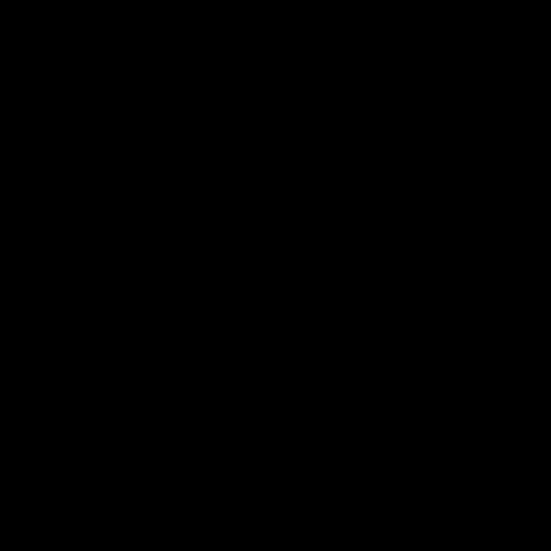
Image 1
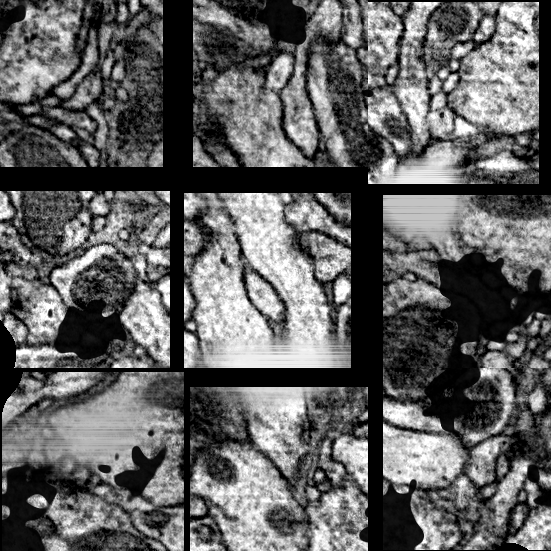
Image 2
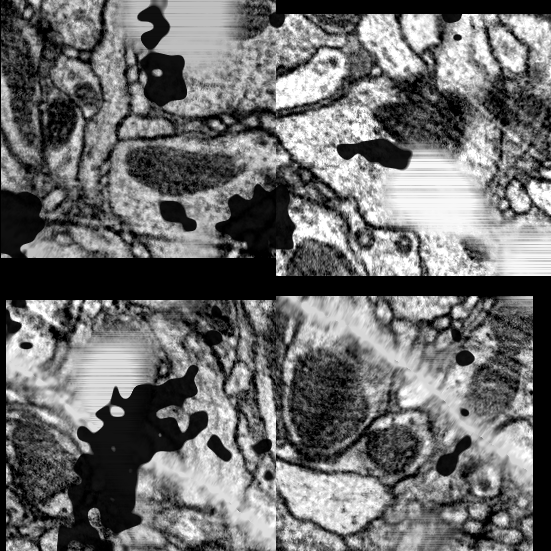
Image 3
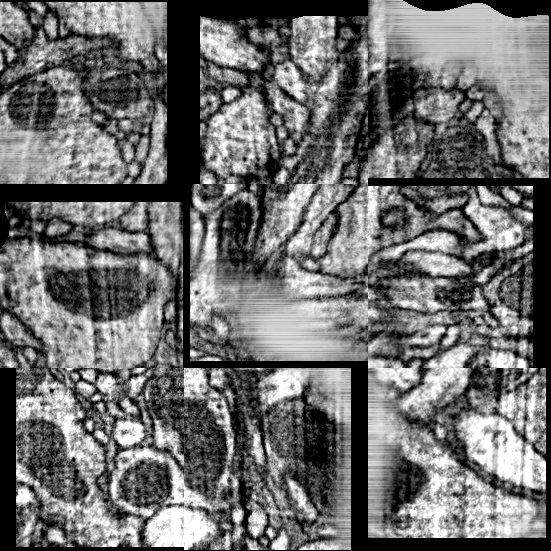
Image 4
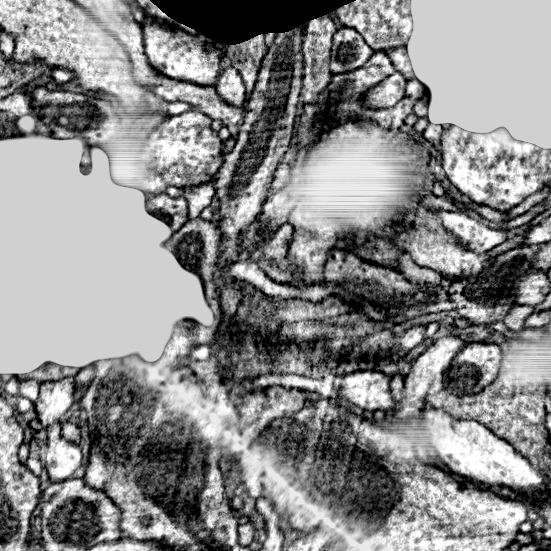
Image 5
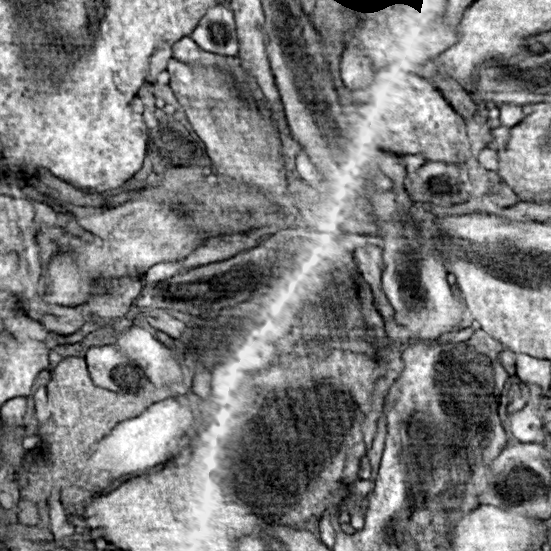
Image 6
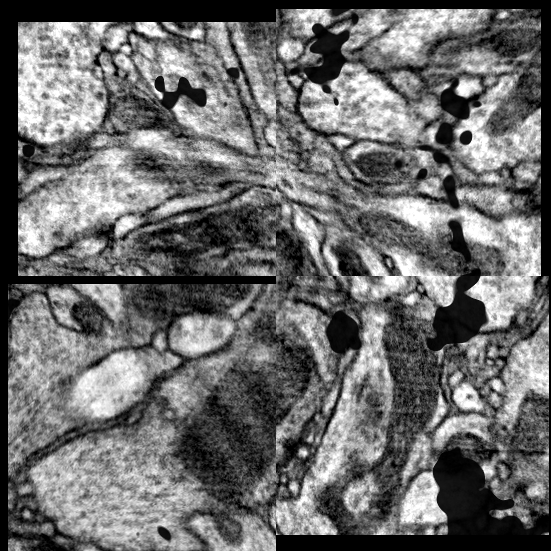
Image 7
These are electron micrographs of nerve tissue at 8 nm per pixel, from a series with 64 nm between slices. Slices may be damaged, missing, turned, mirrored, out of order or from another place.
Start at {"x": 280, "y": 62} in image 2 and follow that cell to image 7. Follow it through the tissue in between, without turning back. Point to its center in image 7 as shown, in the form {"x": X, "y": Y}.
{"x": 275, "y": 137}

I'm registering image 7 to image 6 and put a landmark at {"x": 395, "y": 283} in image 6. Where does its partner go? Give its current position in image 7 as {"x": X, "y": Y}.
{"x": 335, "y": 259}

